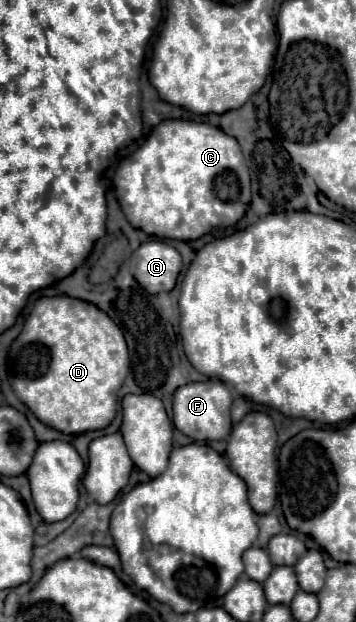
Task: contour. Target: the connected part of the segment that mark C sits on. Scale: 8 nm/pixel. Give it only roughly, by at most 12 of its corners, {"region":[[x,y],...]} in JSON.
{"region":[[167,119],[113,187],[127,221],[199,239],[251,203],[237,139]]}

